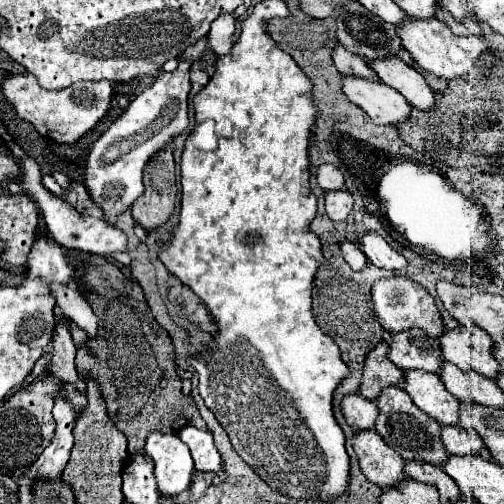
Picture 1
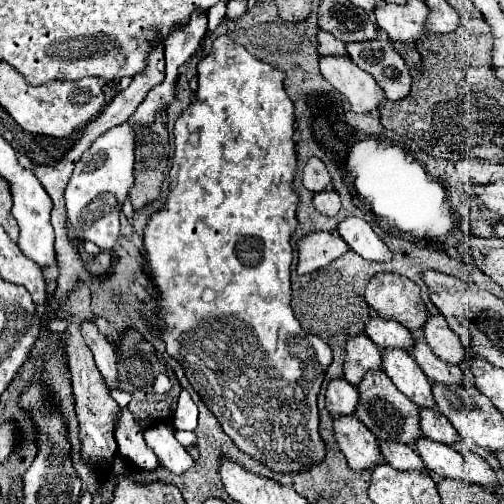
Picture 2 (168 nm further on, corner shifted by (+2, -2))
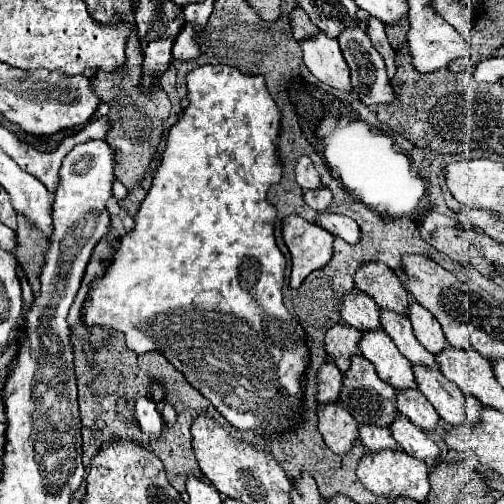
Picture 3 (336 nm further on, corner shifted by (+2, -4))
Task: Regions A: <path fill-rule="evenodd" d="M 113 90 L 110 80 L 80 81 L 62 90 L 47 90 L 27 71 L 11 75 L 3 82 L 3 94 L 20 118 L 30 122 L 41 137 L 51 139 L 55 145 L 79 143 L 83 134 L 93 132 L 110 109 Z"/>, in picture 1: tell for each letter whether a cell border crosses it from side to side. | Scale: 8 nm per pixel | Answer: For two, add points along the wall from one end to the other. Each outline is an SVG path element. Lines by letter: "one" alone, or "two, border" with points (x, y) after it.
A: one

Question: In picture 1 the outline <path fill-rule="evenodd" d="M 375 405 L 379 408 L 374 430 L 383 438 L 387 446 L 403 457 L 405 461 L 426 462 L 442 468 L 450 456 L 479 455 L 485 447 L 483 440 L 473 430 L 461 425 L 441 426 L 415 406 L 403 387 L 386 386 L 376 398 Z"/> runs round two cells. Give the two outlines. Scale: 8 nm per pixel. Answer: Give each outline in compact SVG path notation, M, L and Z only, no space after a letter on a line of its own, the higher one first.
M383 387L375 405L379 408L379 417L376 419L374 430L387 446L395 450L395 453L402 456L405 461L426 462L442 468L452 456L443 444L441 424L417 408L403 387Z
M461 425L442 426L441 437L447 452L454 456L479 455L486 448L483 440L473 430Z

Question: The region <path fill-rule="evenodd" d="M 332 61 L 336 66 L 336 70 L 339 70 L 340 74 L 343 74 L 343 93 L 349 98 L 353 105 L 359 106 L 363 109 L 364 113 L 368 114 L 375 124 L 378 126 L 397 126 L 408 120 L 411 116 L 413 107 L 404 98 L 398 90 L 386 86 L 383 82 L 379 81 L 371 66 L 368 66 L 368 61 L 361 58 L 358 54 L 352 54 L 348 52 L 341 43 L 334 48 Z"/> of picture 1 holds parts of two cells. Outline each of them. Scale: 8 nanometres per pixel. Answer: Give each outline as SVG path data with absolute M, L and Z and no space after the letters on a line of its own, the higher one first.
M341 43L334 48L332 61L343 76L350 75L350 77L370 79L372 82L378 81L371 66L368 66L368 61L361 58L358 54L348 52Z
M344 76L343 93L378 126L397 126L408 120L413 107L398 90L381 81Z

